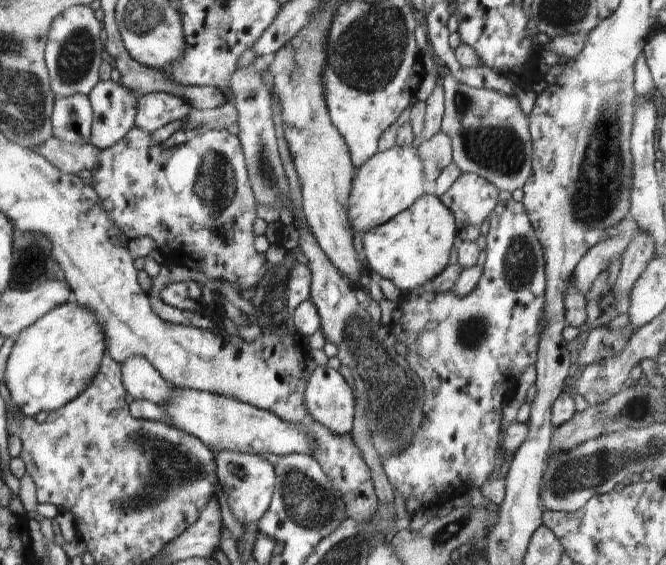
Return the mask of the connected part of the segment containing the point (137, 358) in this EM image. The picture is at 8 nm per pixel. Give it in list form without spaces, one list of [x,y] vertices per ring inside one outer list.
[[[132,355],[120,364],[121,381],[134,400],[145,400],[160,405],[171,395],[174,386],[140,355]]]

